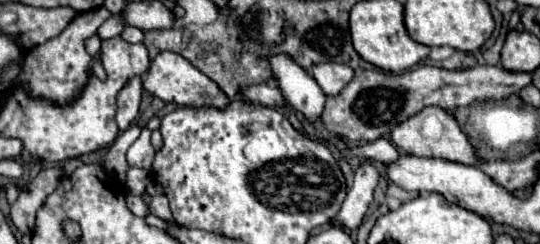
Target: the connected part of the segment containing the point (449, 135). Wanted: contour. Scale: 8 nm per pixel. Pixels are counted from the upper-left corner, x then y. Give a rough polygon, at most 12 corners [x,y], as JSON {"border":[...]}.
{"border":[[424,107],[392,143],[418,157],[482,163],[456,117]]}

